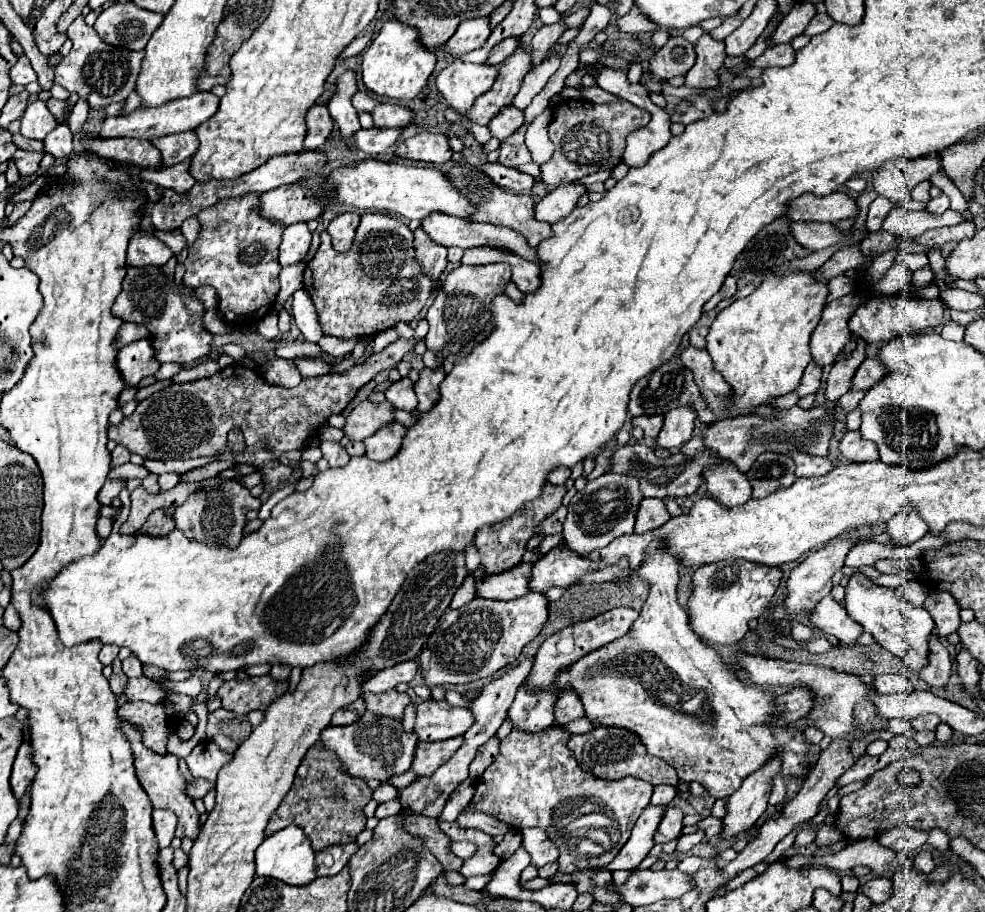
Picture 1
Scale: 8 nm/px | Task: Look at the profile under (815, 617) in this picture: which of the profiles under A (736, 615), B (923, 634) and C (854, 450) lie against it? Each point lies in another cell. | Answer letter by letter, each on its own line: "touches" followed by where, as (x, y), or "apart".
A: apart
B: touches (853, 619)
C: apart

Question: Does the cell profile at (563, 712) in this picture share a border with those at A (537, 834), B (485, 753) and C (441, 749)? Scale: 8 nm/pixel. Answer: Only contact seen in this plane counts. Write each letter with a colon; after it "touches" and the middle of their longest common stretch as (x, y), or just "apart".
A: apart
B: apart
C: apart

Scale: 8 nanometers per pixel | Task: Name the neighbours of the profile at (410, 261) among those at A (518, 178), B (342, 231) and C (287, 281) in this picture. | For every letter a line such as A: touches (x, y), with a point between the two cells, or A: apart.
A: apart
B: touches (352, 241)
C: touches (302, 275)

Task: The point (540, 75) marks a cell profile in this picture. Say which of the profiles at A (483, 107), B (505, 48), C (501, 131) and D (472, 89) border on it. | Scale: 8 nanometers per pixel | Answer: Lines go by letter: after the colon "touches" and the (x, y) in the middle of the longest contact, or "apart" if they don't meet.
A: touches (519, 84)
B: apart
C: touches (516, 107)
D: apart

